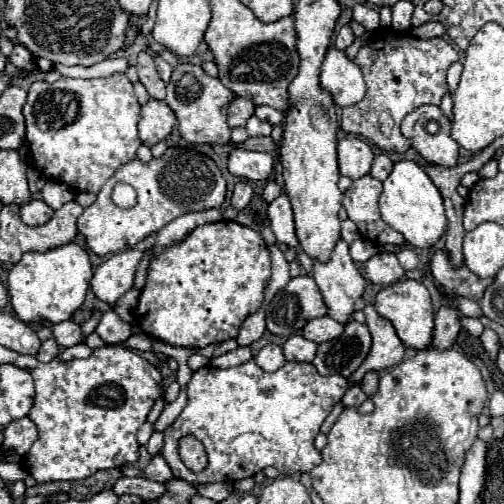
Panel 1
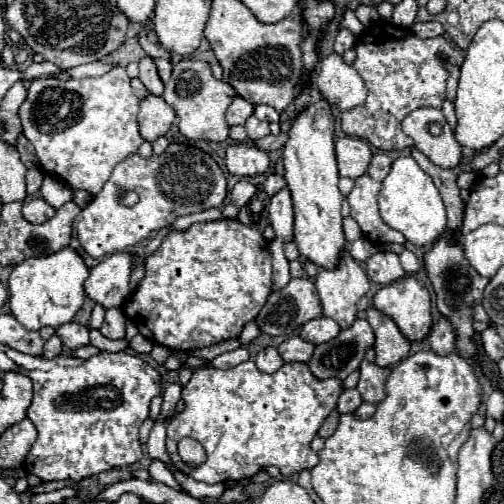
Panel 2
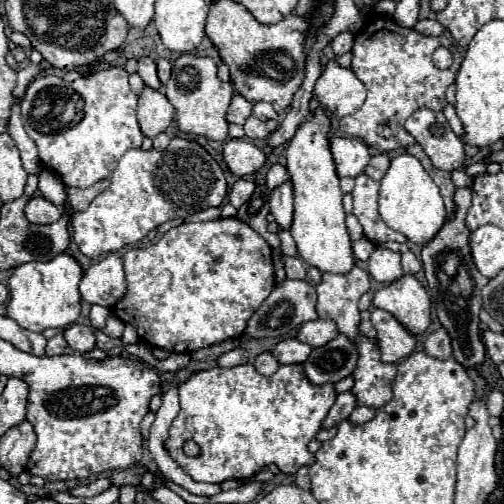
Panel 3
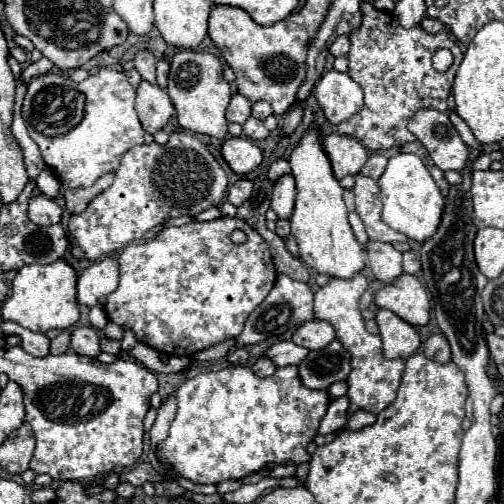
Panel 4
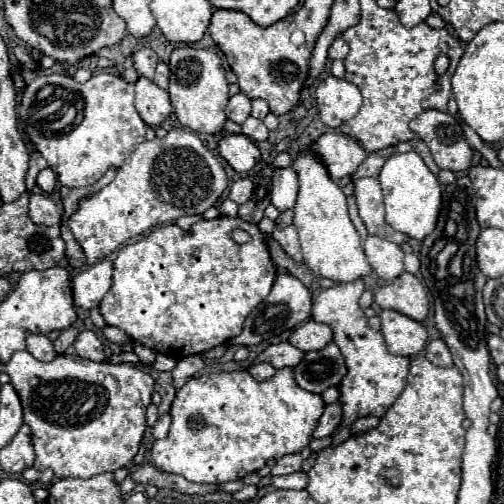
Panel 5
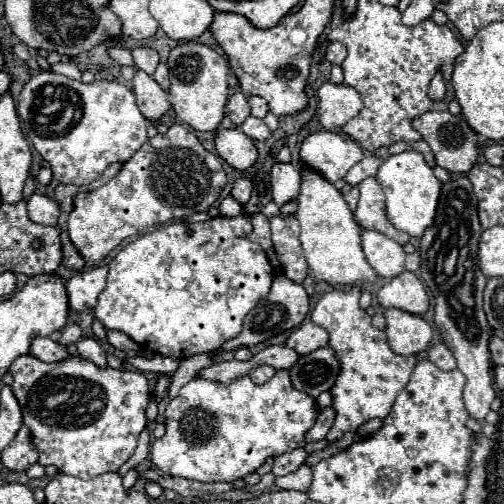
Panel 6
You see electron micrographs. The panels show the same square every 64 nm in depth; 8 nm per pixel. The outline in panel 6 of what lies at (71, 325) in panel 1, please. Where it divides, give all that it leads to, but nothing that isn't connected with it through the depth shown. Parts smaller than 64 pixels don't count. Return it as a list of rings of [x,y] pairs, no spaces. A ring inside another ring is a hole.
[[[82,338],[78,342],[78,352],[80,352],[82,358],[94,362],[98,368],[106,368],[106,352],[98,344],[98,340],[94,340],[94,338]]]

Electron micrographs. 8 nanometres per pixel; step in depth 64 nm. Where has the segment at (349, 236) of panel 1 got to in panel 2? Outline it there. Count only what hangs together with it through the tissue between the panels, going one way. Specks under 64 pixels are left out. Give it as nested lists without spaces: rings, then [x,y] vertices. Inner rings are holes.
[[[344,218],[344,234],[346,234],[346,240],[348,242],[354,242],[354,240],[358,240],[358,238],[362,238],[362,230],[360,230],[360,226],[356,224],[356,220],[354,218]]]

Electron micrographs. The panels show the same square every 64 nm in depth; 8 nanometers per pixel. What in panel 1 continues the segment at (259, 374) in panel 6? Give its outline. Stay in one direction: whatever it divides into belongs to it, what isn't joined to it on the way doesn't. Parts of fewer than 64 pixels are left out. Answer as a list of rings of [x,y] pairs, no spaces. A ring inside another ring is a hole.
[[[268,344],[264,346],[258,356],[254,358],[254,362],[264,370],[264,372],[276,372],[278,368],[282,368],[286,364],[284,360],[284,354],[280,352],[280,346],[278,344]]]

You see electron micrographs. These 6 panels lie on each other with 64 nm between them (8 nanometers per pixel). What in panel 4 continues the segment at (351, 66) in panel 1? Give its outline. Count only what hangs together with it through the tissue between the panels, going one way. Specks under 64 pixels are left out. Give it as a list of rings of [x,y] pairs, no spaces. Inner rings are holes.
[[[336,70],[326,72],[316,84],[316,100],[328,122],[340,124],[354,116],[364,100],[362,88],[348,76]]]

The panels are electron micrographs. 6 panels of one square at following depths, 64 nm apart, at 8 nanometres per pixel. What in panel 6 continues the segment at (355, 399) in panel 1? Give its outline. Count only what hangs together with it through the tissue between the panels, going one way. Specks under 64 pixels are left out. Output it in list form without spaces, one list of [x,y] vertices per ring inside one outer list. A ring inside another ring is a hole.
[[[324,408],[324,410],[318,414],[314,426],[306,432],[306,442],[316,442],[316,440],[326,438],[326,434],[328,434],[328,430],[330,430],[330,426],[332,426],[334,414],[336,414],[336,412],[332,412],[332,408]]]

